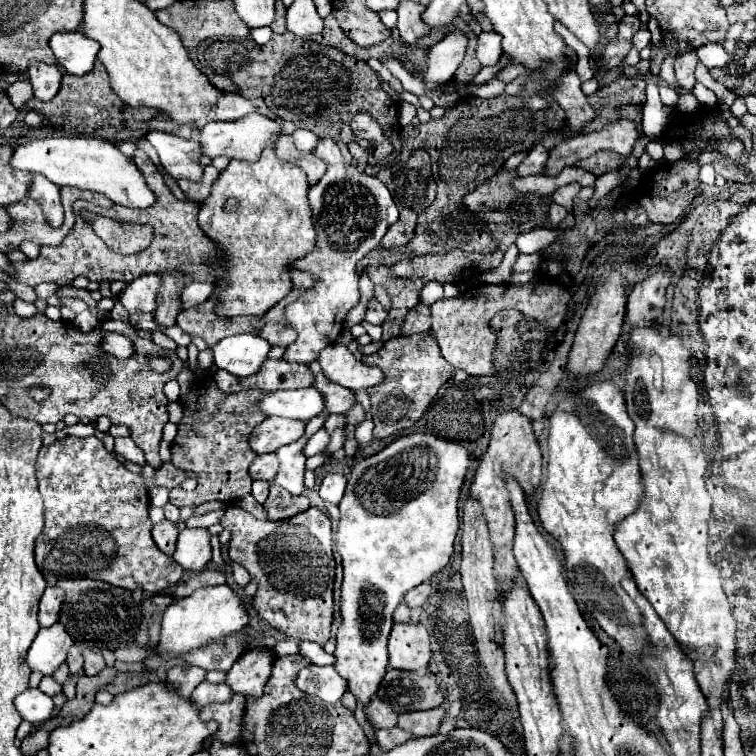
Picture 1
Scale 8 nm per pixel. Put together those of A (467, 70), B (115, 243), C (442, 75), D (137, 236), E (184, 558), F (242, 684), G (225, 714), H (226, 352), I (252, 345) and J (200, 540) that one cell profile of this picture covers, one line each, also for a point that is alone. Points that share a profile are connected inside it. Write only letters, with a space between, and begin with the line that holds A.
A
B D
C
E J
F
G
H I

